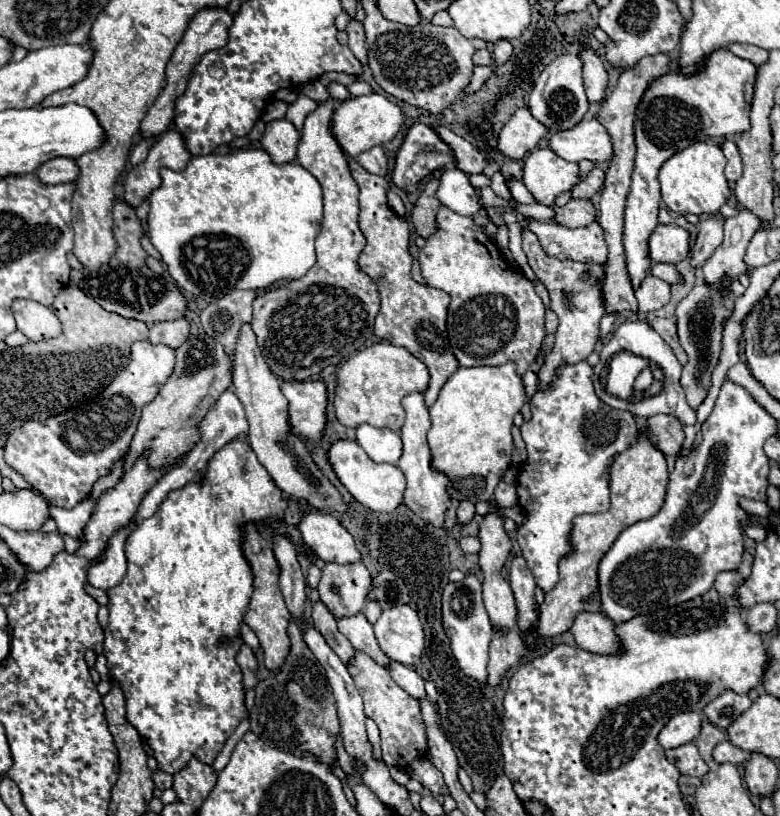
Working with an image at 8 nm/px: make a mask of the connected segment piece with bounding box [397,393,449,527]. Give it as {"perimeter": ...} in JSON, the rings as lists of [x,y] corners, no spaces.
{"perimeter":[[[409,393],[407,397],[403,397],[403,409],[407,413],[405,417],[405,425],[401,429],[401,441],[403,441],[403,455],[397,461],[399,471],[405,475],[407,479],[407,487],[403,493],[403,503],[417,513],[421,519],[425,519],[427,523],[441,527],[447,505],[449,505],[449,497],[447,497],[447,483],[449,479],[441,473],[435,473],[435,469],[431,467],[431,451],[427,445],[427,431],[431,429],[431,417],[429,417],[429,409],[425,405],[423,393]]]}

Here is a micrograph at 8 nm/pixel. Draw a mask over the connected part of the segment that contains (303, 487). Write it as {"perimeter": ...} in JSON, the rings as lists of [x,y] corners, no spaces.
{"perimeter":[[[243,325],[239,339],[237,339],[237,351],[233,357],[233,389],[247,413],[247,421],[249,421],[247,441],[253,449],[253,453],[257,455],[257,461],[267,469],[267,473],[275,481],[275,485],[287,497],[305,501],[309,507],[313,507],[317,511],[325,511],[331,515],[347,515],[349,505],[343,501],[343,495],[315,465],[303,439],[291,431],[289,401],[281,393],[279,379],[269,371],[261,351],[255,343],[251,325]]]}

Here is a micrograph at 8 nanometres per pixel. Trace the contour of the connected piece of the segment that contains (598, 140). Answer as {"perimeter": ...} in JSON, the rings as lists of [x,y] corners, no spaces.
{"perimeter":[[[583,119],[569,131],[553,133],[553,137],[549,137],[549,149],[565,161],[573,163],[583,159],[593,163],[609,161],[613,155],[611,139],[597,119]]]}

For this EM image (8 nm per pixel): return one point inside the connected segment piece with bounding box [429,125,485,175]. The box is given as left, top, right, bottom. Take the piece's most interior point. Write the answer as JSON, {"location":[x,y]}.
{"location":[467,158]}

